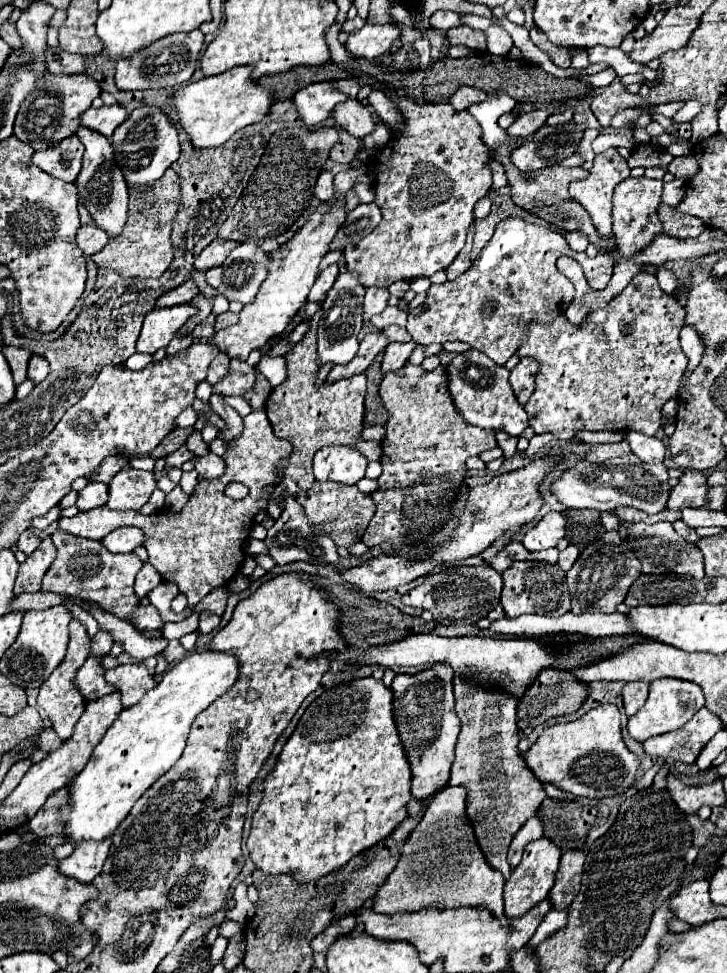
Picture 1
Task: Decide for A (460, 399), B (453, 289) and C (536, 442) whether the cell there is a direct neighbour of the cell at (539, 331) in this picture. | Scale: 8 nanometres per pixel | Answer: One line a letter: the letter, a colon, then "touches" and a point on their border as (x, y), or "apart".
A: touches (527, 415)
B: touches (538, 321)
C: touches (546, 432)

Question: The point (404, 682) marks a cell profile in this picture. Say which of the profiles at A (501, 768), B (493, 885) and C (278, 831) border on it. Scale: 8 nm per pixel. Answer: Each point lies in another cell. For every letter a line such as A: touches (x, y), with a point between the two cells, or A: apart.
A: touches (459, 729)
B: touches (437, 791)
C: touches (400, 742)

